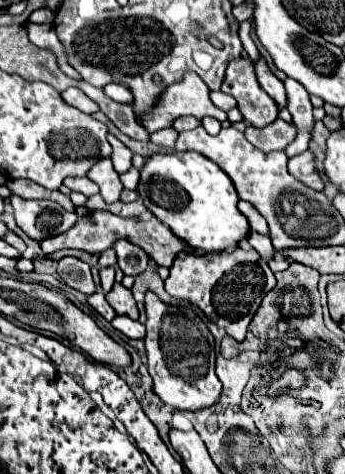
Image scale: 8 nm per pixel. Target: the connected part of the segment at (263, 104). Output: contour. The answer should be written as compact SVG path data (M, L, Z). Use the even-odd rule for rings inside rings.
M237 58L229 62L221 92L231 94L237 100L243 120L255 128L271 124L279 114L275 100L259 86L253 62L249 58Z

